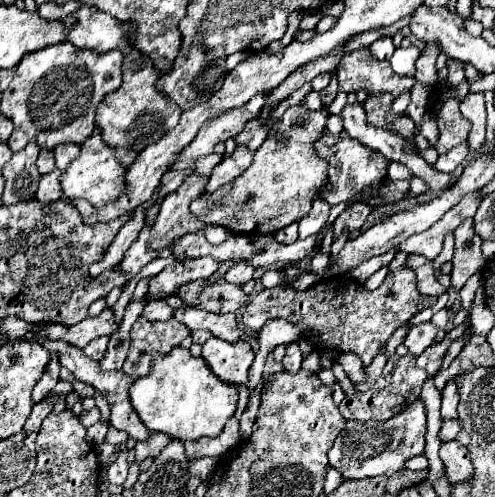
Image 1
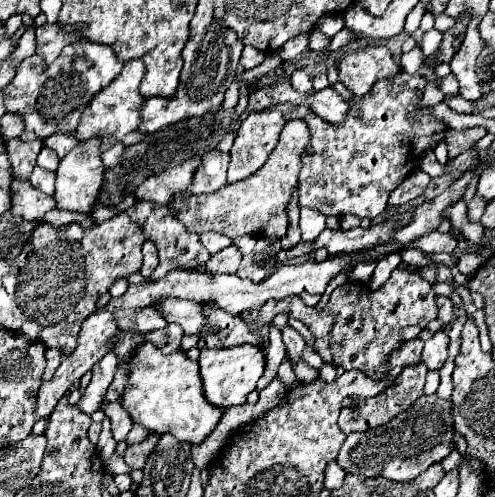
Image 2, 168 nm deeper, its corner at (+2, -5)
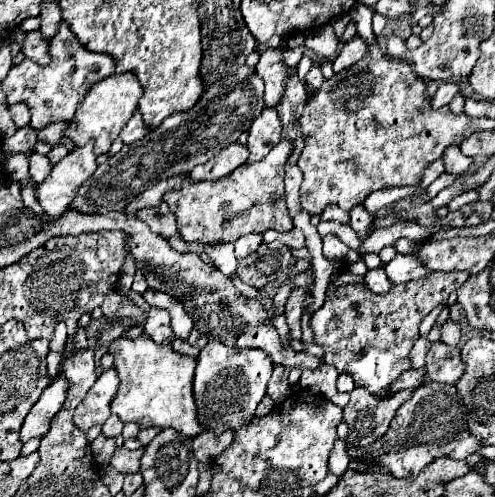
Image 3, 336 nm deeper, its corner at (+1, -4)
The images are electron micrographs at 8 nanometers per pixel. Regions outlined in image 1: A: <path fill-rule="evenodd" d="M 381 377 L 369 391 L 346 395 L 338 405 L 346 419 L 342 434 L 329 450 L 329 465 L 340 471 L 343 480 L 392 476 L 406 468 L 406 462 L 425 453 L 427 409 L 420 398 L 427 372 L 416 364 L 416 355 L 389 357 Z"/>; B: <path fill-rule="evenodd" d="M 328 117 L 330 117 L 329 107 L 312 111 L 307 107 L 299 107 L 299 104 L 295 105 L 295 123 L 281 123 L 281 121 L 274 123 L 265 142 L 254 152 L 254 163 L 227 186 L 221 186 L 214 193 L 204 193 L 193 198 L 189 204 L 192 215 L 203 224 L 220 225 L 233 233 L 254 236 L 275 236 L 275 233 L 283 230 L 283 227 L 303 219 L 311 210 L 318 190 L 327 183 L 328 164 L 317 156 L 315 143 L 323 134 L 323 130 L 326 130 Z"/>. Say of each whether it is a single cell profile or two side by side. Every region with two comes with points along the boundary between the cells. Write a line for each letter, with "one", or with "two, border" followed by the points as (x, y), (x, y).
A: two, border (420, 398), (417, 398), (398, 413), (385, 420), (346, 420)
B: one

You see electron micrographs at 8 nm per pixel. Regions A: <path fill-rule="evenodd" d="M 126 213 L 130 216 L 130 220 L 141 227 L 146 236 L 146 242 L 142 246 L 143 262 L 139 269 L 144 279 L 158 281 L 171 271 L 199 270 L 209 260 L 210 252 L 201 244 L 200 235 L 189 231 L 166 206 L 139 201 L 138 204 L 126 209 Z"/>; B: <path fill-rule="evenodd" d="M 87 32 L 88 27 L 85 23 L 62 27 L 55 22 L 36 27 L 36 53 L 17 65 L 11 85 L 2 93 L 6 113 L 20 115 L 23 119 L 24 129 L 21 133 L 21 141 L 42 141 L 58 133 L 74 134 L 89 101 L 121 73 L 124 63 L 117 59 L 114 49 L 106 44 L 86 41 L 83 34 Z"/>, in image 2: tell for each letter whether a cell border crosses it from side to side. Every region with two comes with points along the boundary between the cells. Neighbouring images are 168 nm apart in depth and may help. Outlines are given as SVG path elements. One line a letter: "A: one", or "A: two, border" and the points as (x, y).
A: two, border (146, 239), (150, 239), (157, 250), (157, 264), (149, 278)
B: two, border (85, 40), (69, 43), (50, 63), (47, 63), (36, 53)

